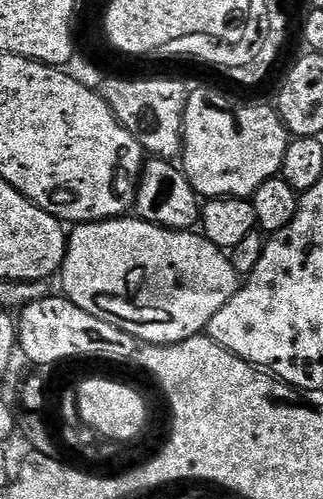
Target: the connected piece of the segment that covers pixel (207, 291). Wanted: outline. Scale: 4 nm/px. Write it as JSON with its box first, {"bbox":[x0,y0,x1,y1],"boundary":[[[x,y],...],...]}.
{"bbox":[59,216,239,346],"boundary":[[[122,216],[119,218],[109,218],[105,222],[83,222],[74,225],[68,231],[65,244],[65,259],[59,271],[59,279],[64,297],[79,304],[83,308],[85,315],[99,316],[99,320],[107,320],[107,324],[115,324],[115,328],[123,328],[123,332],[131,332],[138,343],[148,344],[150,346],[174,346],[176,342],[182,342],[188,338],[196,338],[208,327],[211,316],[235,296],[239,285],[239,275],[233,267],[230,255],[219,249],[215,244],[211,244],[200,233],[187,230],[168,230],[165,226],[156,226],[150,222],[144,222],[136,216]]]}

